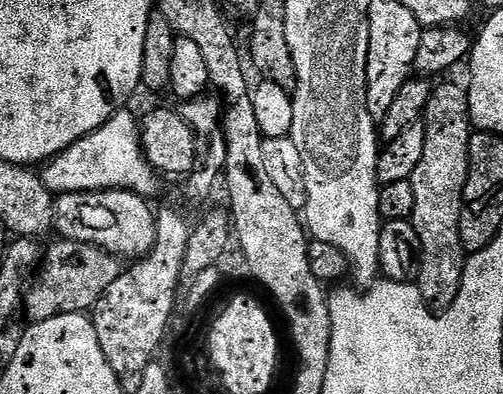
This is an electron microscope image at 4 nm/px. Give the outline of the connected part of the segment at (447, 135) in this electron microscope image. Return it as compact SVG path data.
M437 83L422 123L426 130L426 150L422 150L422 162L418 162L418 170L414 170L411 179L414 186L411 222L420 239L420 273L414 283L429 308L443 310L458 298L466 263L466 253L460 245L460 215L468 173L468 147L474 131L468 118L467 87L463 83Z

